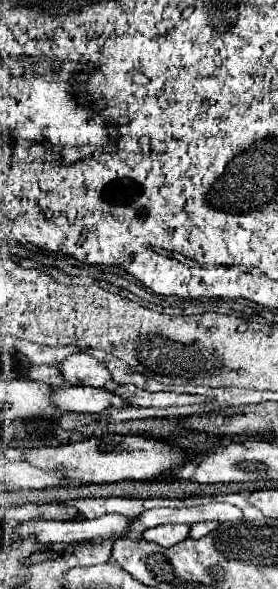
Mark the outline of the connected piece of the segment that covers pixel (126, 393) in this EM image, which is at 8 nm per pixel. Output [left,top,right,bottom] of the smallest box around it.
[113,386,205,406]

